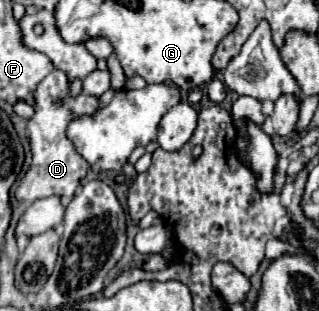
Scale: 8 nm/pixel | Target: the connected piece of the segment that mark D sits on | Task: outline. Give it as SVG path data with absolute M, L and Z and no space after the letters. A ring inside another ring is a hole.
M52 70L42 82L40 88L36 90L36 114L28 122L30 130L30 148L32 148L32 166L22 178L16 198L20 202L34 202L38 198L46 196L74 196L78 184L88 176L88 164L82 156L78 156L66 138L66 126L72 120L72 116L82 116L82 114L92 114L98 110L100 100L96 96L80 92L78 96L70 94L70 78L62 70ZM60 102L60 104L56 104Z

